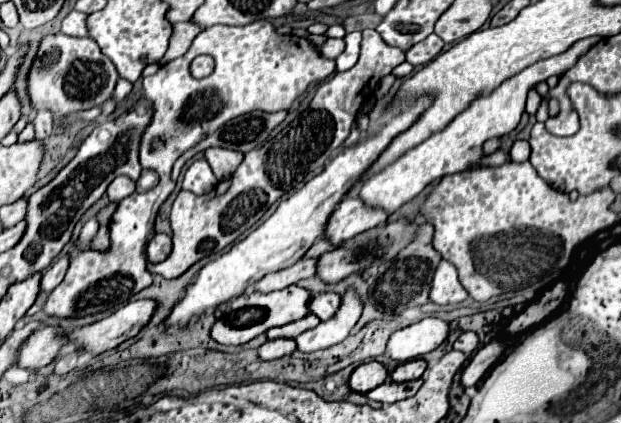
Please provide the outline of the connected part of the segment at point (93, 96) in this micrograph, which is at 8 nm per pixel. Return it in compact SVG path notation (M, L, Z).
M47 34L27 74L27 92L33 110L49 110L55 118L63 118L77 110L101 106L111 98L119 74L113 62L99 50L91 38L71 38L65 34Z

